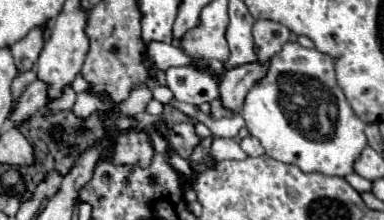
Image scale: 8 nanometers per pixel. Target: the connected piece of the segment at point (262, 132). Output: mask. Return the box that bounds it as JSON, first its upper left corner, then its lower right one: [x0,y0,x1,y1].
[241,41,367,177]

